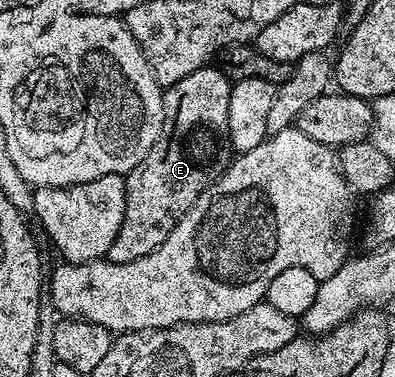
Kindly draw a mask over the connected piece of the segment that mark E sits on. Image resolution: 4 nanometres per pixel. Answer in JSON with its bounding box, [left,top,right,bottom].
[105,64,231,264]

